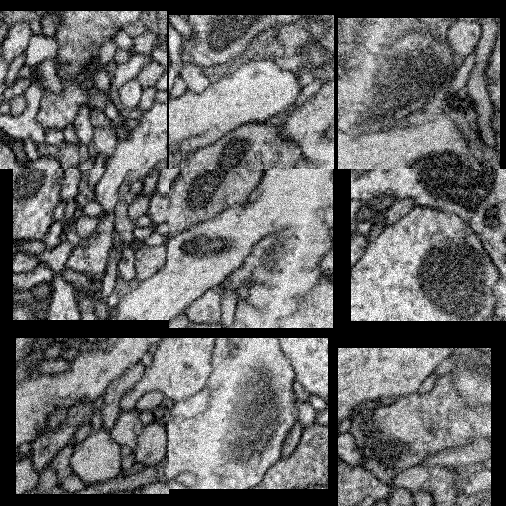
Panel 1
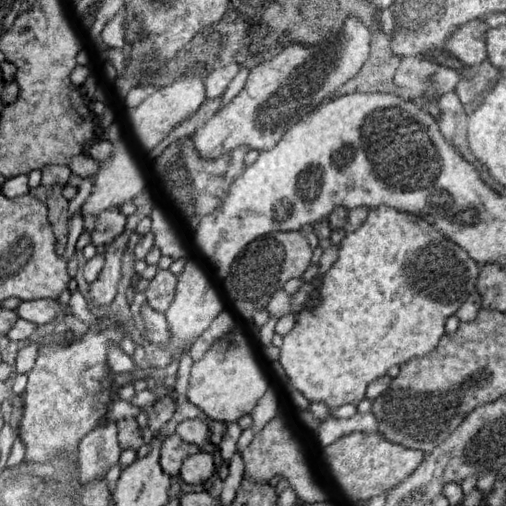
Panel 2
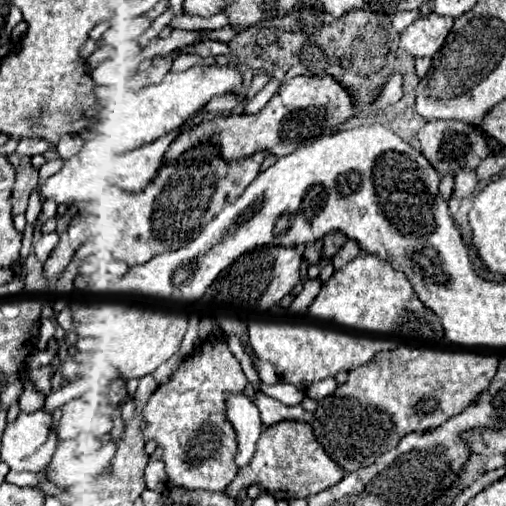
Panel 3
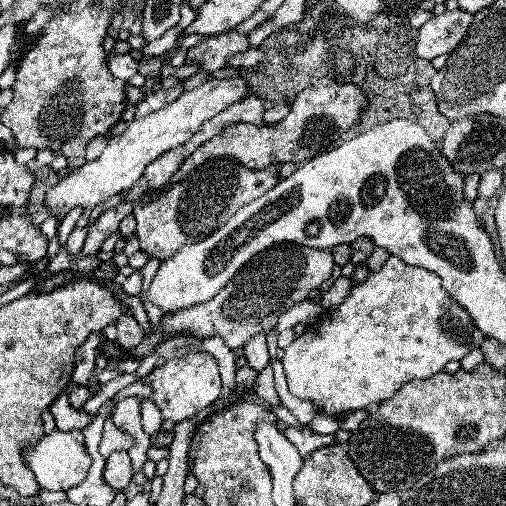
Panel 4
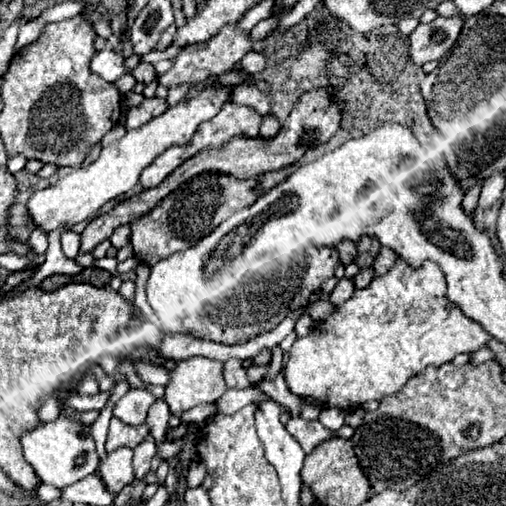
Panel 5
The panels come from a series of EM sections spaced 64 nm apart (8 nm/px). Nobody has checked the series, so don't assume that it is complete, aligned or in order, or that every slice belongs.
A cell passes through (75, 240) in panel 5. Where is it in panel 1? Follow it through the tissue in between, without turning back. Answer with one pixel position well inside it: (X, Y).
(86, 226)

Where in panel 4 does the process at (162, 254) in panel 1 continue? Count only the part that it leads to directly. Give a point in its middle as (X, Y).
(133, 286)

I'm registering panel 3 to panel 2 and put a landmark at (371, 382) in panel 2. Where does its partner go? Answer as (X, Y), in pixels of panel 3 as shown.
(324, 378)

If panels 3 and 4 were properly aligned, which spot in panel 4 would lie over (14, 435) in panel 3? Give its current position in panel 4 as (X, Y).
(53, 456)

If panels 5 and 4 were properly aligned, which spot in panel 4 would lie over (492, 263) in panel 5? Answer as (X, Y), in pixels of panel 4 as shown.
(486, 267)

